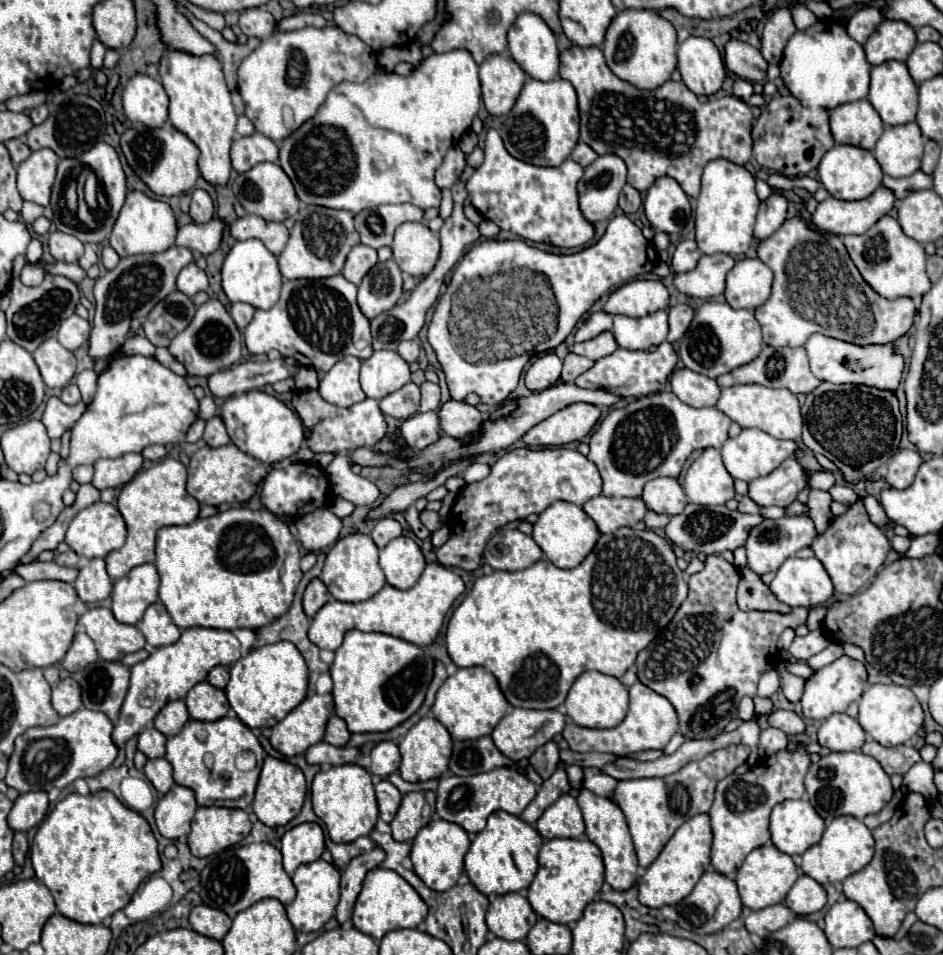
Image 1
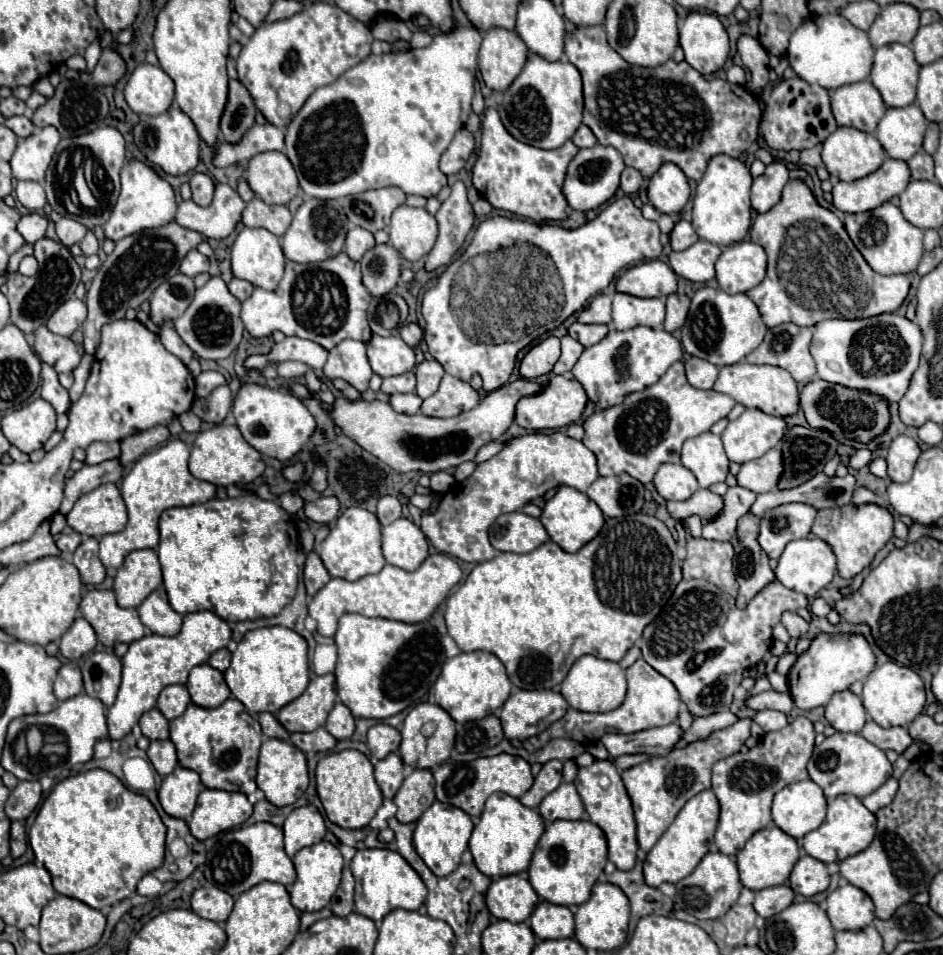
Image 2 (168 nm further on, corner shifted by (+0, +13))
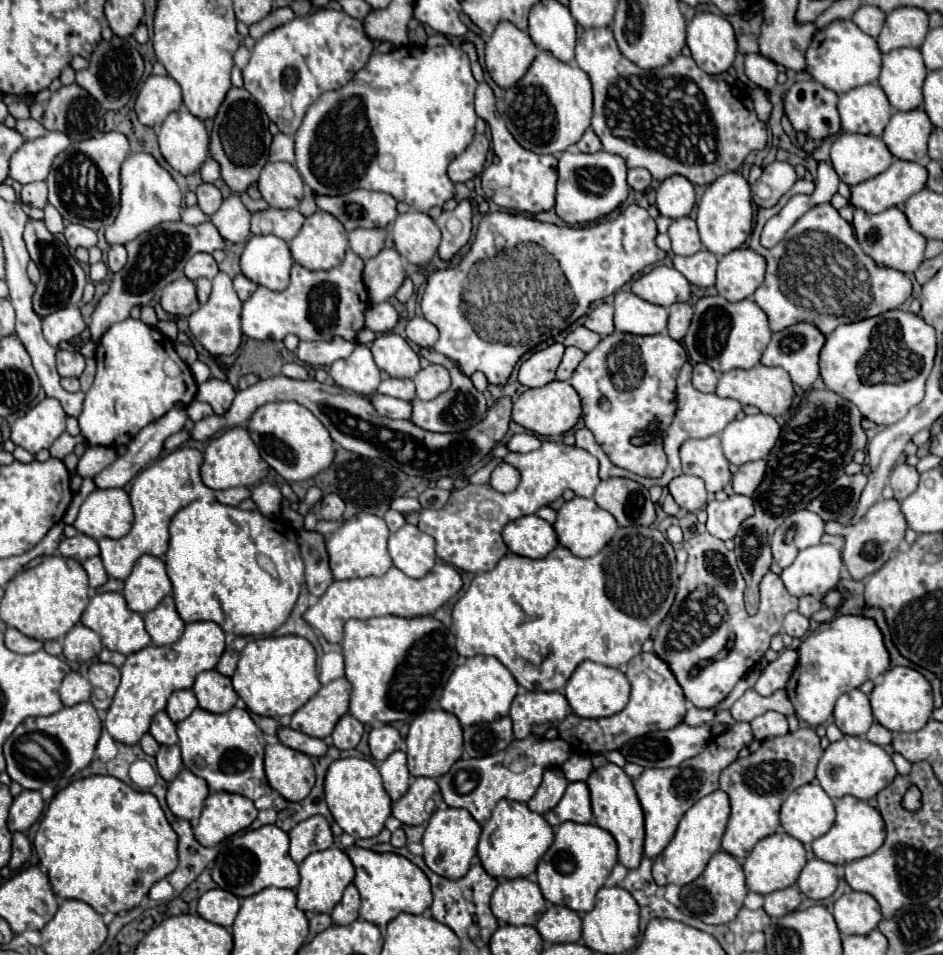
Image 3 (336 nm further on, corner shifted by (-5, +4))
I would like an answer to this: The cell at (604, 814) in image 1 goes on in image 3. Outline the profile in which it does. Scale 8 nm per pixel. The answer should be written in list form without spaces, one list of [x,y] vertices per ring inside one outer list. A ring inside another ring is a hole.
[[[607,763],[589,775],[587,785],[591,791],[593,815],[597,819],[597,825],[607,829],[615,837],[619,845],[619,863],[623,863],[627,869],[635,869],[643,857],[645,831],[643,831],[643,811],[631,777],[615,763]]]

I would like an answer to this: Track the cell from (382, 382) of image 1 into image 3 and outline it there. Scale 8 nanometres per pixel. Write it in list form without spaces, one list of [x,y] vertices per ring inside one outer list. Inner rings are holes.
[[[397,333],[377,335],[371,343],[371,353],[375,357],[377,367],[397,379],[413,379],[421,369],[419,355]]]

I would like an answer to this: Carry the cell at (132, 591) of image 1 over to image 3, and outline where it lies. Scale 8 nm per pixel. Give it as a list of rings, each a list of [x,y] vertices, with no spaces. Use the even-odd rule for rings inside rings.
[[[143,555],[131,575],[125,579],[123,597],[129,609],[137,613],[147,613],[157,607],[157,603],[171,593],[171,581],[165,571],[165,563],[159,557]]]

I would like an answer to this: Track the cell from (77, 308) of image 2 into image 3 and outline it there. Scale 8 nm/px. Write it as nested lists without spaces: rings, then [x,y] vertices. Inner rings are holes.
[[[77,307],[59,309],[57,313],[51,313],[49,317],[43,317],[43,335],[47,343],[59,345],[61,341],[71,341],[73,337],[79,337],[85,329],[85,321]]]

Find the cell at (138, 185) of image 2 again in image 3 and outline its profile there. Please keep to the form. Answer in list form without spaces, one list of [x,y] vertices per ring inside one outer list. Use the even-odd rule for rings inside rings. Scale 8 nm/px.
[[[131,153],[121,165],[121,209],[113,225],[105,229],[109,245],[133,241],[137,235],[165,221],[177,221],[181,211],[181,191],[167,169],[163,169],[151,153]]]

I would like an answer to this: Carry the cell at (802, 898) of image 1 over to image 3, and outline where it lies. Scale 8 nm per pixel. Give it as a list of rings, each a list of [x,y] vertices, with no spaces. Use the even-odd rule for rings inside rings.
[[[817,857],[807,861],[797,879],[797,887],[811,899],[825,899],[833,895],[833,891],[837,889],[835,865]]]

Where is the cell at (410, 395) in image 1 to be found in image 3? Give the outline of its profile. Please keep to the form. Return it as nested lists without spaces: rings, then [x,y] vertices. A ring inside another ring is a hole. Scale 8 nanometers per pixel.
[[[389,377],[387,381],[381,381],[379,393],[385,393],[385,395],[391,395],[391,397],[397,397],[397,399],[405,399],[405,401],[411,401],[415,397],[415,385],[411,379],[393,379]]]

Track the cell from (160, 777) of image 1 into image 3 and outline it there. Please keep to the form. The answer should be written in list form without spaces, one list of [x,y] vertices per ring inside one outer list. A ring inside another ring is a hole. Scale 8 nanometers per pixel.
[[[161,745],[159,753],[155,755],[157,759],[157,769],[159,769],[159,775],[165,779],[165,781],[173,781],[177,777],[177,773],[183,769],[183,761],[181,761],[181,751],[179,751],[179,745]]]

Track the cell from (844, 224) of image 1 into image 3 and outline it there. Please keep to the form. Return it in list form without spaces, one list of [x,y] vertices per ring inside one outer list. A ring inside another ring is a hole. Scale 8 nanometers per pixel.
[[[895,159],[891,167],[851,187],[851,203],[867,213],[903,205],[913,193],[927,187],[927,169],[921,163]]]

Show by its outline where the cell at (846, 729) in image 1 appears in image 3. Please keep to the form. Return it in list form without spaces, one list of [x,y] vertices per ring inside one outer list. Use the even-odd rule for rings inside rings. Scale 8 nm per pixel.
[[[853,689],[841,695],[835,703],[835,725],[853,737],[863,737],[873,725],[873,713],[869,705],[869,697],[861,689]]]

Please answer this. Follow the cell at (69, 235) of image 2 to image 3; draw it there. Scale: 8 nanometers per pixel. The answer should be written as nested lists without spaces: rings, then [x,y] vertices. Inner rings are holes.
[[[71,223],[71,225],[65,227],[63,235],[65,235],[67,245],[71,249],[77,249],[77,247],[89,249],[89,247],[97,245],[97,233],[93,229],[89,229],[89,227],[85,227],[85,225],[73,225]]]

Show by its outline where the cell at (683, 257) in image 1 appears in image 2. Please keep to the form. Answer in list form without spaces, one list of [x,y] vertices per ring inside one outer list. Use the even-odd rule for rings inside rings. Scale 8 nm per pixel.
[[[686,220],[676,222],[674,230],[670,232],[670,246],[672,246],[672,250],[676,250],[676,252],[686,250],[686,248],[690,248],[694,242],[698,242],[698,234],[696,234],[696,230],[692,228],[692,224],[686,222]]]

